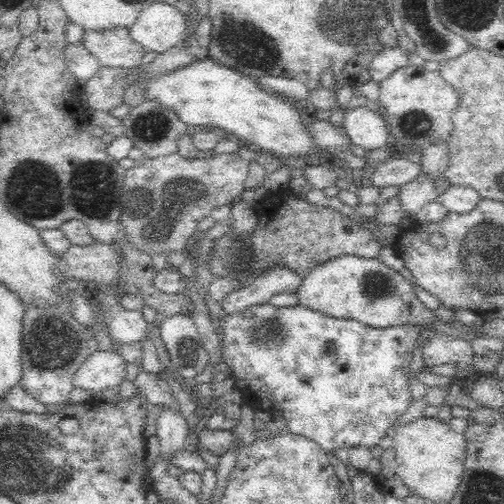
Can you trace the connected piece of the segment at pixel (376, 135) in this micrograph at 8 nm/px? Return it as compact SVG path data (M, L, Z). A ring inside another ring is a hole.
M368 107L344 110L342 125L351 142L367 151L392 144L383 117Z

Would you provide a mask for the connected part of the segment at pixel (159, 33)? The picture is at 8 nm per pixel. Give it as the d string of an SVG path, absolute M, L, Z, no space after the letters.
M154 2L140 10L136 22L129 26L129 35L145 52L163 53L190 36L187 20L175 6Z

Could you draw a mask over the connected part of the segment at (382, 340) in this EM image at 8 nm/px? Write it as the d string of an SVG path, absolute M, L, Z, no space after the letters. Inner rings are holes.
M268 302L250 307L242 313L227 314L221 321L214 320L214 323L217 334L223 336L223 365L229 366L231 369L230 376L234 377L234 386L241 391L244 404L254 410L268 412L278 410L287 422L286 431L312 439L327 452L334 451L336 448L349 449L352 446L368 449L376 446L380 442L380 438L386 436L386 430L390 426L398 424L401 416L412 404L413 398L410 395L410 384L408 383L408 366L410 366L414 354L417 353L416 342L420 338L421 331L414 323L380 328L369 327L352 319L330 317L330 315L314 311L300 303L289 307L274 307Z

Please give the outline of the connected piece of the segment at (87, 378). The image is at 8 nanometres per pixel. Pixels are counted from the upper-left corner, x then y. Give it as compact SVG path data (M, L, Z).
M112 349L98 350L77 368L73 376L73 383L75 388L84 388L93 394L106 388L116 389L124 379L126 379L126 362Z

